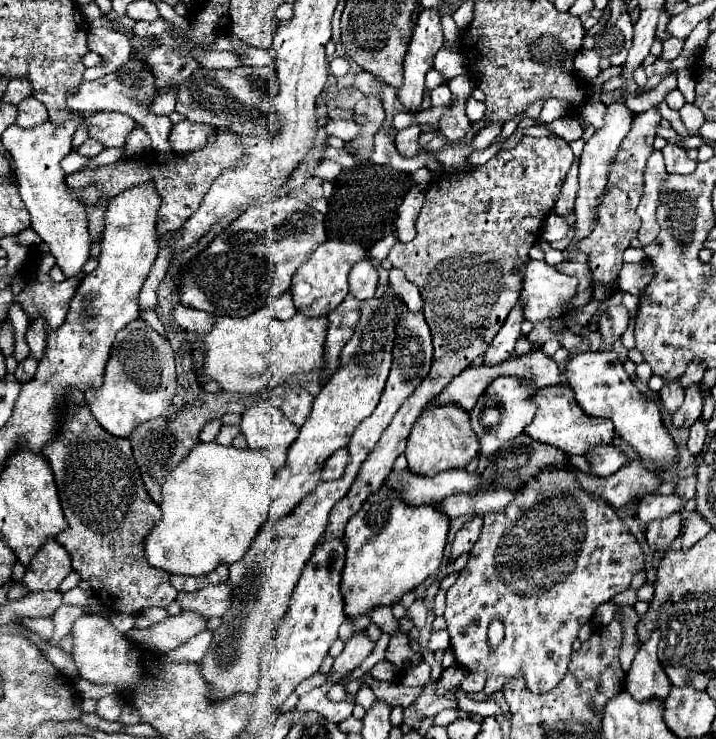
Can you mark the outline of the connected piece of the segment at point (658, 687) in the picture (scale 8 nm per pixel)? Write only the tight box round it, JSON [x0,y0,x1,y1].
[625,630,671,700]

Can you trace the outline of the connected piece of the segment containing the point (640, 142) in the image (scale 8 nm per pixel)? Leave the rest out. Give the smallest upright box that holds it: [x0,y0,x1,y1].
[579,106,661,286]

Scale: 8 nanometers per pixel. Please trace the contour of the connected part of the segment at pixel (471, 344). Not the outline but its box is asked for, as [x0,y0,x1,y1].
[327,136,573,534]

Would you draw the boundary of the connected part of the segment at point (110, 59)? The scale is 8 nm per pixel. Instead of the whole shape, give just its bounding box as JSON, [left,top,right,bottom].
[83,28,129,80]

